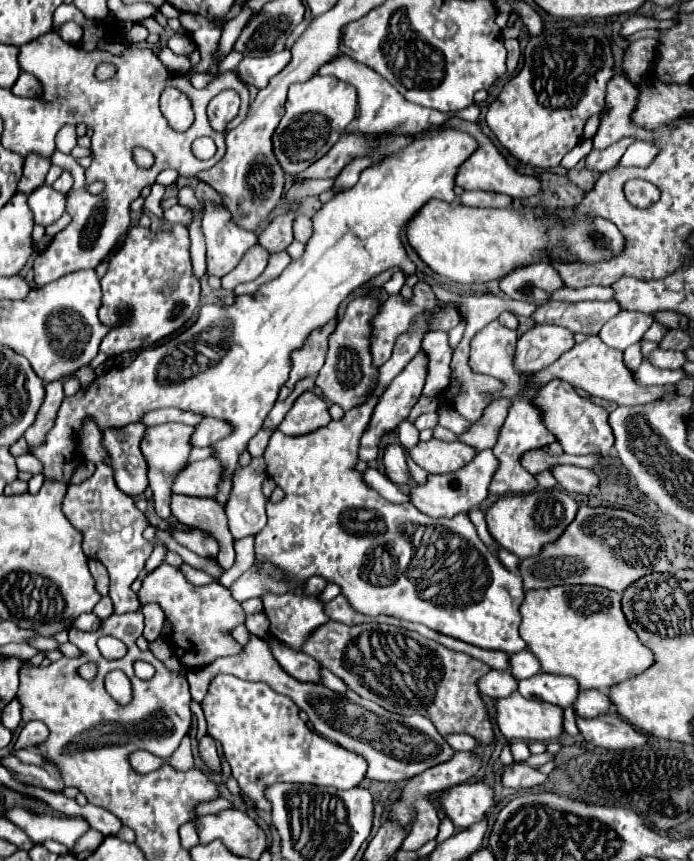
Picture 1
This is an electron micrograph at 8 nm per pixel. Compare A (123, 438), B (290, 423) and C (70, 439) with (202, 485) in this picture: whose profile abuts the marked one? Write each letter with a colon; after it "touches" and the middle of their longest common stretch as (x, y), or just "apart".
A: apart
B: apart
C: touches (223, 474)

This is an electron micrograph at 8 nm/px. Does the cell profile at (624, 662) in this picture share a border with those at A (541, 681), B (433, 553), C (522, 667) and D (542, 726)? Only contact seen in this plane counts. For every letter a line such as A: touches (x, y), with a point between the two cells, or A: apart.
A: touches (563, 675)
B: touches (520, 622)
C: touches (536, 658)
D: apart

